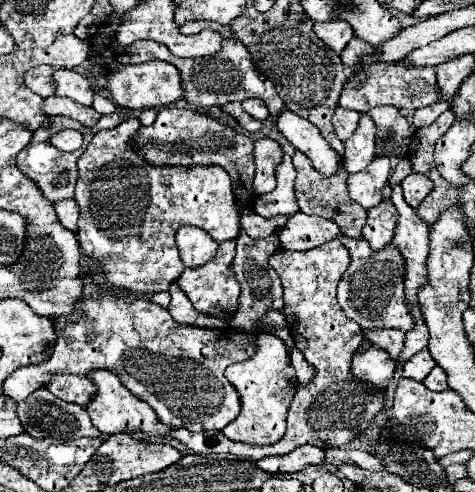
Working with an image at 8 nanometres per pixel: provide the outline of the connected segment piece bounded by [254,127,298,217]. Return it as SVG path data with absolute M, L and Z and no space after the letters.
M274 127L274 131L270 133L272 139L276 139L282 149L284 149L284 159L282 163L276 167L276 179L278 185L274 191L266 193L266 195L258 195L258 199L254 201L254 211L262 217L274 217L274 215L294 215L298 211L298 203L294 197L294 179L296 179L296 171L292 165L292 155L294 155L294 147L284 139L284 135Z

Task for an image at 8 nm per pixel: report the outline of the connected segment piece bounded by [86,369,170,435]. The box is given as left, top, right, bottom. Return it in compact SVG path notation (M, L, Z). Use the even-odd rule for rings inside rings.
M96 369L86 375L96 385L96 397L88 403L88 415L94 423L94 427L102 433L120 433L120 431L134 431L142 429L148 435L166 435L170 431L168 425L160 423L156 413L146 401L140 401L136 395L128 393L128 389L122 385L122 381L110 371L110 369Z

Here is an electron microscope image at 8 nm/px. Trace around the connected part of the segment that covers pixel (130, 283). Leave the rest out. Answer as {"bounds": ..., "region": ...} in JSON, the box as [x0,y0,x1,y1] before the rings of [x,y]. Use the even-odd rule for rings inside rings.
{"bounds":[76,117,240,295],"region":[[[136,117],[126,119],[114,129],[98,131],[88,143],[86,151],[78,159],[78,185],[76,185],[76,203],[80,207],[78,219],[78,243],[86,257],[96,261],[102,271],[102,279],[136,295],[152,295],[158,291],[168,291],[170,283],[180,277],[184,263],[178,255],[174,235],[182,225],[196,225],[210,233],[218,243],[238,237],[240,213],[234,207],[232,181],[220,165],[202,165],[202,167],[170,167],[170,165],[152,165],[136,149],[136,133],[142,123]]]}

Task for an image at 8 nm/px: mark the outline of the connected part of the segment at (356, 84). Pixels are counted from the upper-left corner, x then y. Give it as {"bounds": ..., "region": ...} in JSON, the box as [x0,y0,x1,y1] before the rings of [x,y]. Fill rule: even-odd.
{"bounds":[340,63,440,113],"region":[[[372,63],[364,69],[356,71],[344,85],[340,95],[342,109],[354,109],[358,113],[366,113],[378,105],[394,105],[398,109],[420,109],[440,101],[440,87],[436,85],[434,67],[408,69],[400,63]]]}

